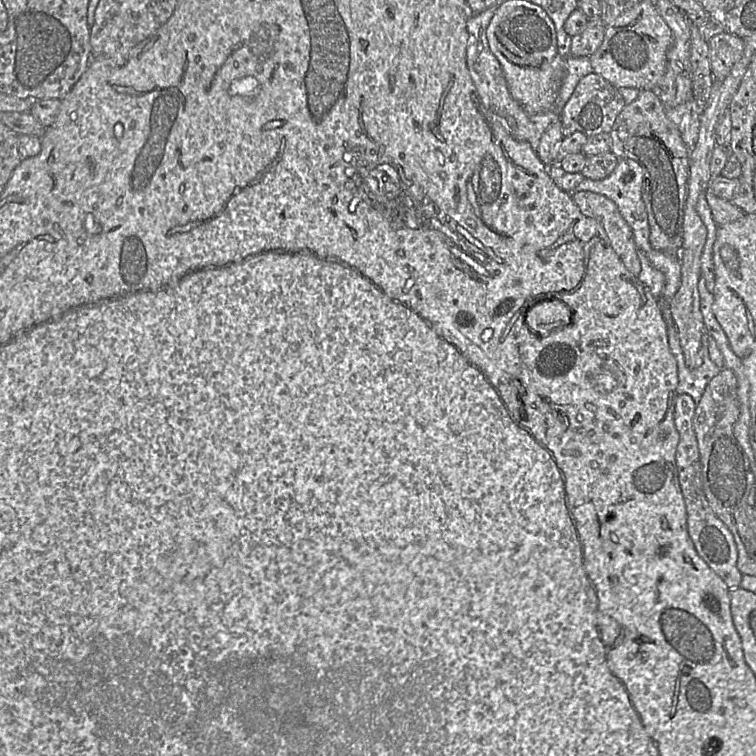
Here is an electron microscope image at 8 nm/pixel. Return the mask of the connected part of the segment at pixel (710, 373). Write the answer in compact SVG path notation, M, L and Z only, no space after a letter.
M707 342L700 348L701 364L696 368L688 368L685 359L678 358L678 384L677 394L686 394L693 398L696 403L700 400L709 382L723 369L718 366L709 356Z

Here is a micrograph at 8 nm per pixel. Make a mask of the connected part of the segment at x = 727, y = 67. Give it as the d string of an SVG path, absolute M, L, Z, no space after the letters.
M723 32L709 41L709 58L714 81L722 81L744 52L744 39Z

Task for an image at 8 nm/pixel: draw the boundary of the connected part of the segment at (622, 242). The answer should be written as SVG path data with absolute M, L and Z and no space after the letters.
M589 191L575 192L572 197L584 215L595 218L602 224L614 251L624 263L634 271L633 256L638 256L641 269L640 252L635 244L632 229L616 204L601 194Z

